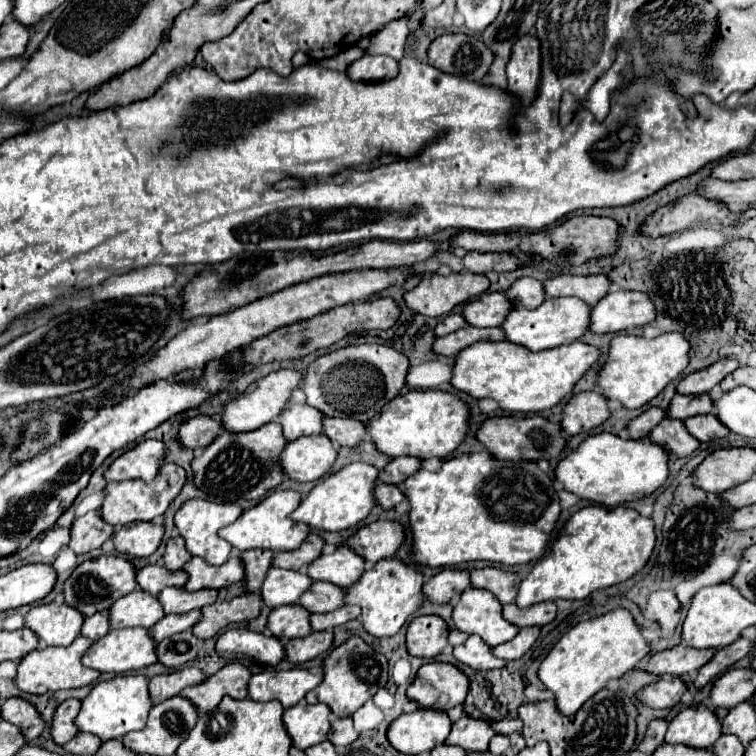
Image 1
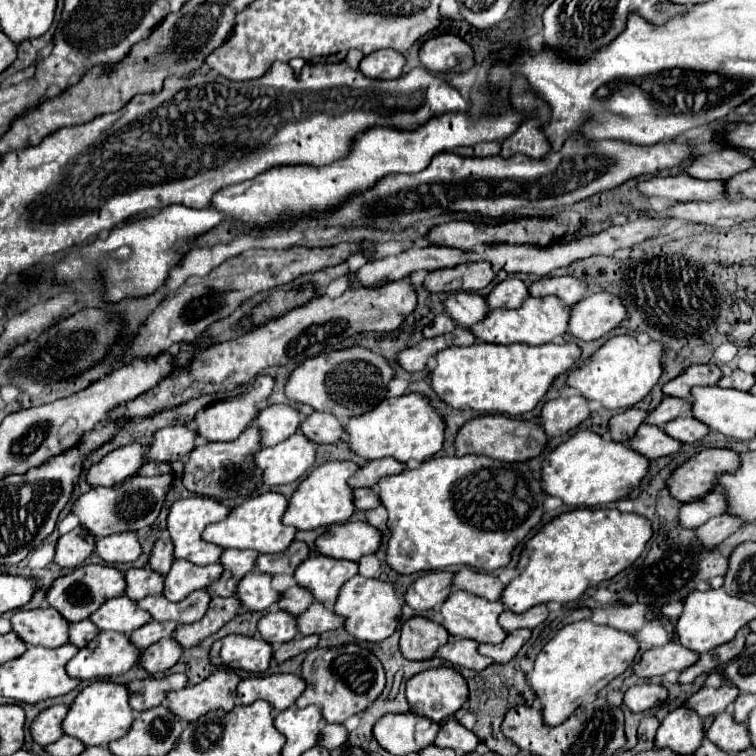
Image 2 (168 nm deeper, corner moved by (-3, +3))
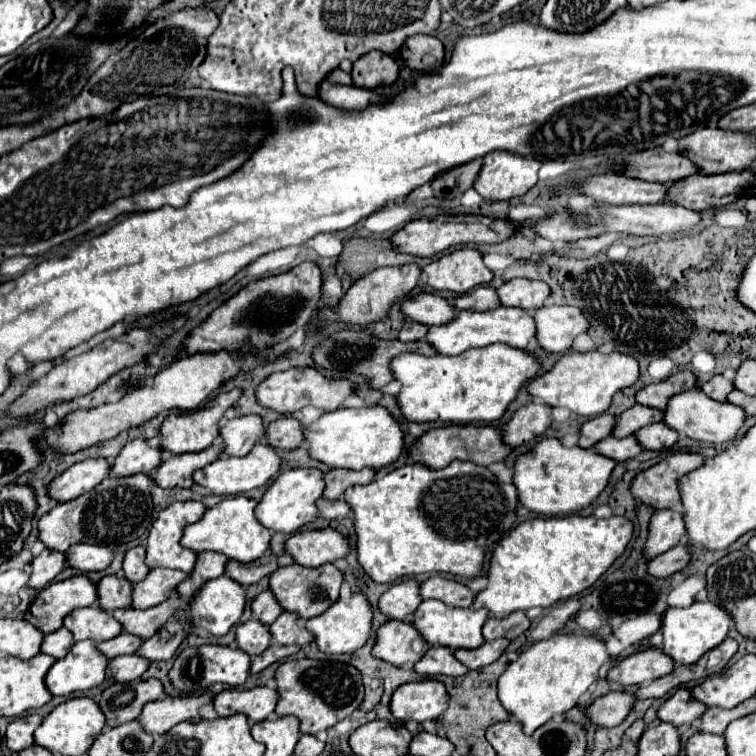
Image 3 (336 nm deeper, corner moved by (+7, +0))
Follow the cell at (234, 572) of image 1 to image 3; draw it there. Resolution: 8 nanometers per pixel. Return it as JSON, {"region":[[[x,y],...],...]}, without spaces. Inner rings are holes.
{"region":[[[154,568],[148,572],[148,576],[140,582],[136,582],[132,586],[132,608],[150,608],[150,606],[156,606],[160,602],[164,602],[174,590],[176,590],[176,584],[180,584],[180,580],[184,580],[188,574],[186,572],[180,572],[180,570],[170,570],[170,568]]]}

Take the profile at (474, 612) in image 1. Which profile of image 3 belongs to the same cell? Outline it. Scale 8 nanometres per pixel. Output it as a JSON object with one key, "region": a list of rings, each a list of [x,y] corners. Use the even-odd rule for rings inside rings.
{"region":[[[424,600],[414,616],[412,616],[412,626],[422,634],[428,646],[448,646],[452,650],[456,648],[478,648],[484,644],[482,638],[482,626],[488,618],[488,612],[474,610],[474,608],[448,608],[446,604],[440,604],[440,600]]]}

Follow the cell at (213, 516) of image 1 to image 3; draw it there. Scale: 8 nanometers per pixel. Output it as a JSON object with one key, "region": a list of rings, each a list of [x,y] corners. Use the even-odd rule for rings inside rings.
{"region":[[[192,500],[190,502],[174,502],[166,510],[162,510],[158,514],[158,518],[152,522],[150,534],[146,538],[146,566],[148,568],[164,566],[164,568],[190,572],[196,562],[196,552],[188,552],[188,548],[180,548],[180,536],[182,536],[184,526],[198,522],[204,512],[206,512],[206,506],[202,502],[192,502]]]}

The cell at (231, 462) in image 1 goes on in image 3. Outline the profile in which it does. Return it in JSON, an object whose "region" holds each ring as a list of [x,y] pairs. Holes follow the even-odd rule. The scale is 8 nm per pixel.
{"region":[[[220,444],[194,454],[172,454],[162,460],[154,474],[148,474],[160,488],[192,488],[192,472],[208,466],[222,454]]]}

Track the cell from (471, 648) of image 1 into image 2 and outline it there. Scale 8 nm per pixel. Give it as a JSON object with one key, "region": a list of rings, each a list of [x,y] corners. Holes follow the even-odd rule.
{"region":[[[454,639],[448,641],[446,645],[442,645],[442,649],[438,649],[438,657],[450,661],[452,665],[462,665],[474,671],[482,671],[488,665],[492,665],[494,661],[490,661],[490,657],[484,657],[478,653],[478,641],[474,639]]]}

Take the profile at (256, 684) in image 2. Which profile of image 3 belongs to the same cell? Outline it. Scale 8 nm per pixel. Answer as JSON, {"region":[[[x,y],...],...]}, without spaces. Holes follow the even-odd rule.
{"region":[[[258,686],[252,690],[224,690],[214,696],[214,710],[218,716],[232,716],[244,714],[250,722],[262,722],[264,718],[274,714],[276,708],[276,690]]]}

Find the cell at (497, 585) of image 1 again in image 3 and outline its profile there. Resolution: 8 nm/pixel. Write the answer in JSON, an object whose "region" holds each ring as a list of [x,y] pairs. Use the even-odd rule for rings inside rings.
{"region":[[[432,576],[420,584],[420,596],[424,600],[428,598],[440,600],[446,606],[454,608],[470,608],[476,592],[472,592],[470,588],[466,588],[456,580],[448,580],[444,576]]]}

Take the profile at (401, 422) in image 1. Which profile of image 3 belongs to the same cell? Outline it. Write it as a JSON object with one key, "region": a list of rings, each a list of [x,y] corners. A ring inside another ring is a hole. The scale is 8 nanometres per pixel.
{"region":[[[382,406],[372,408],[338,408],[322,414],[318,420],[304,424],[304,440],[308,442],[310,458],[324,462],[330,468],[382,468],[394,462],[402,452],[404,432],[400,424]]]}

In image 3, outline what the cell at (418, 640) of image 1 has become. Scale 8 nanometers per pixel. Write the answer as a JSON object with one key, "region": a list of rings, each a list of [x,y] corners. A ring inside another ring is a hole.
{"region":[[[388,620],[376,632],[372,656],[392,666],[404,666],[408,662],[414,664],[416,660],[420,660],[426,650],[428,646],[410,622]]]}

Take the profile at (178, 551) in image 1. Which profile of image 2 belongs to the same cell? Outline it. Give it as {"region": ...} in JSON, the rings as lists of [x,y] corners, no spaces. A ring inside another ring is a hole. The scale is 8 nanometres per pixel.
{"region":[[[170,539],[156,541],[152,553],[150,553],[150,567],[162,575],[166,575],[174,563],[174,543]]]}

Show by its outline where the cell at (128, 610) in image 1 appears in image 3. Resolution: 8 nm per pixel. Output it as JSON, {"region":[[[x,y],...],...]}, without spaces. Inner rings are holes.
{"region":[[[96,604],[70,612],[64,618],[62,626],[72,632],[74,642],[80,642],[80,640],[104,642],[120,634],[120,624],[116,624],[114,616],[110,612],[100,612]]]}

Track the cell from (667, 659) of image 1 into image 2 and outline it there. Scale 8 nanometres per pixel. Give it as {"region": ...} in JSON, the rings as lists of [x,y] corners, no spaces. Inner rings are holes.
{"region":[[[668,643],[664,647],[654,647],[646,651],[640,659],[640,663],[634,665],[634,673],[644,679],[662,677],[668,671],[684,671],[698,661],[698,653],[684,649],[680,643]]]}

